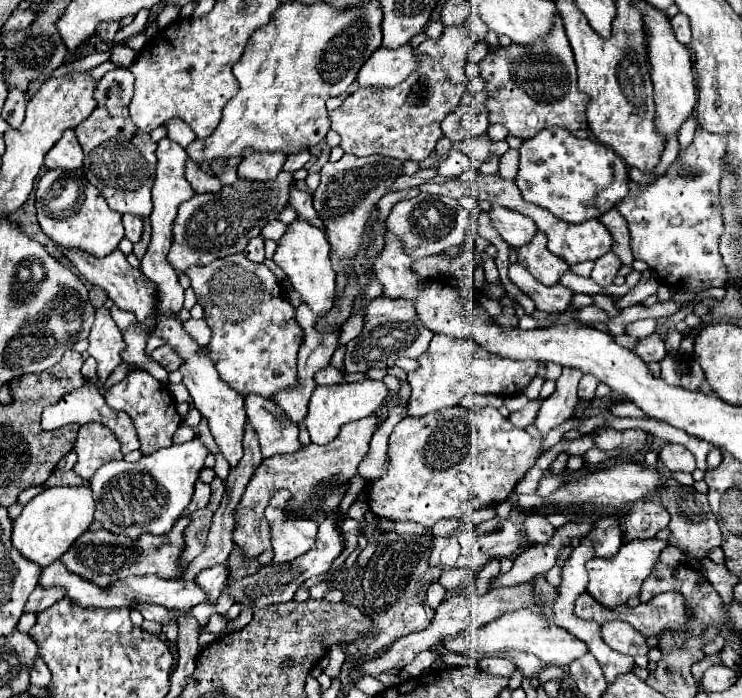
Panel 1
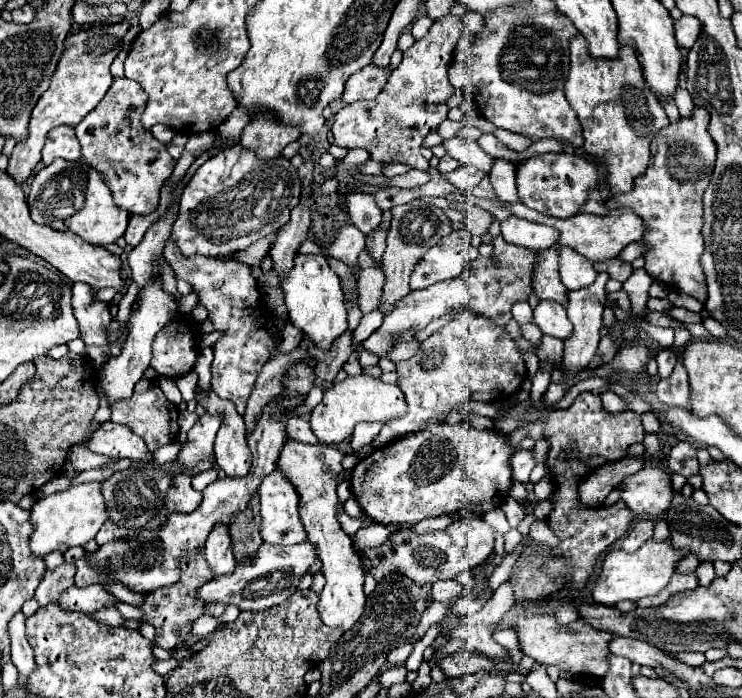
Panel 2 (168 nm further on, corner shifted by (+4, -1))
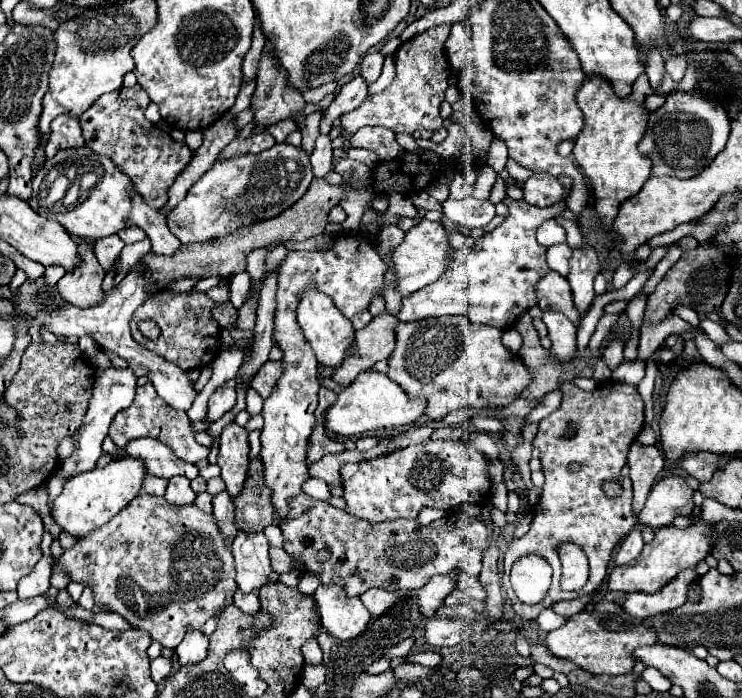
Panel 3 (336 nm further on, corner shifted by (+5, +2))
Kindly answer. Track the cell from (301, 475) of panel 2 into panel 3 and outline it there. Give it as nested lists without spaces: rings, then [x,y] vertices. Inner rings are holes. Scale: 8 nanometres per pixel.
[[[321,585],[315,591],[315,601],[321,609],[321,625],[337,639],[349,641],[365,633],[367,625],[371,623],[371,615],[367,613],[365,605],[361,603],[359,597],[347,597],[339,585]]]

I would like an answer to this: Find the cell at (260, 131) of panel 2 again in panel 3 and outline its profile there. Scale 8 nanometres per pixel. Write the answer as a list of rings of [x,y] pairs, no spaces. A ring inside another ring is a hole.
[[[265,45],[257,71],[257,89],[251,99],[255,125],[271,127],[277,121],[293,119],[303,109],[303,105],[305,101],[301,93],[285,85],[285,73],[277,69],[277,61],[273,61],[269,45]]]

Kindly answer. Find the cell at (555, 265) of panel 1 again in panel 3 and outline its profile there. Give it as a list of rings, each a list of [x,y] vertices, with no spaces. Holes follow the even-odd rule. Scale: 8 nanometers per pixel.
[[[549,271],[537,285],[537,297],[541,311],[559,311],[567,319],[571,319],[577,327],[581,325],[581,315],[573,309],[573,293],[569,289],[569,281],[559,273]]]

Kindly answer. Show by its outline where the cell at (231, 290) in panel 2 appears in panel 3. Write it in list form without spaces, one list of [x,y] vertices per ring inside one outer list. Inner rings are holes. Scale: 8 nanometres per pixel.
[[[87,145],[73,147],[73,149],[61,149],[53,159],[45,161],[45,167],[33,177],[33,197],[31,197],[29,205],[41,217],[59,221],[73,237],[83,237],[83,239],[95,241],[95,239],[119,233],[121,229],[127,227],[127,221],[131,221],[131,225],[137,225],[147,233],[147,237],[153,243],[155,253],[173,255],[181,245],[179,239],[169,231],[165,213],[161,213],[157,209],[149,209],[149,205],[145,205],[143,197],[133,189],[133,183],[129,181],[129,177],[125,177],[125,173],[121,173],[121,169],[117,169],[117,165],[113,165],[111,157],[101,157],[101,155],[93,153]],[[61,175],[77,175],[77,177],[69,183],[65,195],[59,195],[59,193],[55,195],[51,189],[53,189],[53,183]],[[83,175],[93,175],[91,179],[95,179],[89,189],[81,187]],[[71,187],[75,187],[75,191],[73,191],[75,201],[69,199]]]

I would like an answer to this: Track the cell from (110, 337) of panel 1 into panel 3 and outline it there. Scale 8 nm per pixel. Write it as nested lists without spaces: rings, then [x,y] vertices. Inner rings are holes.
[[[85,241],[79,243],[81,249],[81,265],[77,269],[67,271],[59,283],[57,283],[57,291],[61,293],[61,297],[65,297],[71,305],[77,305],[81,309],[99,305],[103,301],[103,277],[105,271],[101,269],[93,247]]]

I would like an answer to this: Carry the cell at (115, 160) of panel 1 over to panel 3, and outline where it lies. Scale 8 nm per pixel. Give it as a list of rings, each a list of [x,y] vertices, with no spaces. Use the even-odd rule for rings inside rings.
[[[135,85],[131,89],[121,87],[117,91],[101,95],[81,117],[83,139],[85,145],[95,153],[111,157],[115,165],[133,179],[135,189],[141,193],[145,203],[153,209],[161,209],[169,199],[169,185],[173,185],[173,177],[189,165],[195,151],[191,151],[185,143],[175,141],[169,133],[161,131],[157,125],[145,119],[145,109],[149,105],[149,97],[145,91]]]

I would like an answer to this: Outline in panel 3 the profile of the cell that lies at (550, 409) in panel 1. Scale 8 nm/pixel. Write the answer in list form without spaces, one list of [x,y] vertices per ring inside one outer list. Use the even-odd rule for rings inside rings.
[[[587,241],[583,245],[583,249],[573,249],[573,261],[569,261],[569,267],[571,267],[571,271],[569,271],[567,279],[573,289],[573,301],[575,301],[575,307],[579,309],[579,313],[585,315],[591,301],[595,299],[593,279],[601,271],[595,249]]]

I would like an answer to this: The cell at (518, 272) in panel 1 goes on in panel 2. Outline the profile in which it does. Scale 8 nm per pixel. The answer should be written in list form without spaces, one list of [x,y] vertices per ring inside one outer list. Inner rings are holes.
[[[540,300],[540,304],[534,308],[534,322],[544,334],[562,340],[572,334],[572,324],[566,316],[566,308],[554,300]]]

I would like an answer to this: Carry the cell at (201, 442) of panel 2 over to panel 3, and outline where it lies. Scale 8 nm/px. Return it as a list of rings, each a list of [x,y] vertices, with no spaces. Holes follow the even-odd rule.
[[[235,379],[223,383],[221,387],[215,389],[215,393],[209,399],[209,413],[207,413],[207,421],[215,421],[219,419],[223,413],[227,413],[233,405],[235,405]]]

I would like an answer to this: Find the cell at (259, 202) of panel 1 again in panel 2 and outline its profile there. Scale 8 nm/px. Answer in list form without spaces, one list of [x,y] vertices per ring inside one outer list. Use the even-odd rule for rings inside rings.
[[[236,144],[232,148],[218,152],[194,172],[192,180],[182,190],[178,218],[172,226],[170,240],[180,248],[184,256],[202,254],[226,258],[230,256],[230,252],[240,252],[242,248],[254,244],[254,240],[260,240],[262,236],[280,230],[290,220],[290,212],[298,206],[298,198],[300,198],[300,178],[290,160],[286,160],[284,156],[272,160],[258,160],[254,152],[240,148]]]

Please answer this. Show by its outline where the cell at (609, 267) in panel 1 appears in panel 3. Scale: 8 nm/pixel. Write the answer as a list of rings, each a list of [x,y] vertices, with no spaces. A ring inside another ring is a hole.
[[[559,243],[559,245],[553,245],[547,249],[549,269],[557,271],[563,277],[567,277],[567,273],[569,273],[569,257],[571,257],[571,247],[567,243]]]

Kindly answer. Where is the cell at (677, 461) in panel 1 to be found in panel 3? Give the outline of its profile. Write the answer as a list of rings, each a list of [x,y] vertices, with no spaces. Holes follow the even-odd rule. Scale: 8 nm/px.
[[[695,453],[695,455],[687,455],[681,461],[681,467],[691,477],[695,477],[701,483],[705,483],[721,467],[721,459],[719,459],[719,455],[713,455],[713,453]]]

